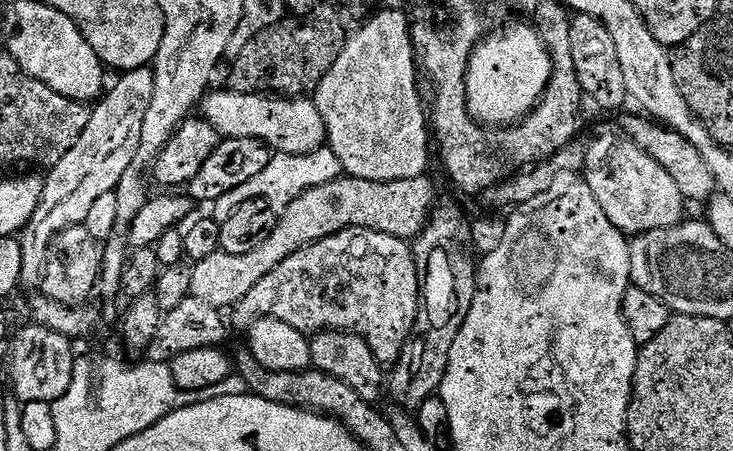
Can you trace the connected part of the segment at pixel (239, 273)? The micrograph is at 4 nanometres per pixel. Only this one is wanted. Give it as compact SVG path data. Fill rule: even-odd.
M344 174L339 180L314 186L294 198L279 213L274 234L270 234L270 238L266 238L258 250L250 250L250 254L219 251L210 254L210 258L195 261L191 265L191 296L202 298L202 302L210 302L210 306L221 310L235 309L244 301L246 294L250 294L250 290L254 290L254 286L258 286L266 274L278 270L278 266L282 266L290 254L298 254L298 250L347 228L369 228L399 240L415 241L420 231L428 225L432 209L438 203L436 184L430 177L425 174L394 182L374 182Z

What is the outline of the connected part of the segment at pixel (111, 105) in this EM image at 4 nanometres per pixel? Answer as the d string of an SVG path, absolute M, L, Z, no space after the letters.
M151 67L135 68L119 77L116 85L109 87L98 103L92 108L90 122L82 130L82 138L47 173L41 201L29 222L19 233L22 246L21 285L26 289L41 287L44 267L48 261L48 251L62 230L83 224L86 214L102 194L115 192L120 185L122 174L134 162L134 154L142 142L142 122L146 122L146 110L150 110L150 98L154 98L156 77Z

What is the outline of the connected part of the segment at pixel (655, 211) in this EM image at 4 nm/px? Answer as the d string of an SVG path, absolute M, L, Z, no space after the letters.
M623 131L600 132L592 141L587 141L582 175L590 190L594 190L594 198L598 198L598 206L602 206L606 218L610 218L610 222L614 222L614 226L618 226L618 230L629 238L641 236L650 230L669 228L685 219L686 201L682 190L678 190L678 182L674 182L674 178L666 174L665 168L658 166L658 162L654 162L654 158L650 158L650 154L646 154L646 150L625 136Z

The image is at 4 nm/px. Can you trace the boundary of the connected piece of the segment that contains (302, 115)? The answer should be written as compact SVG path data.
M231 90L209 91L202 101L202 116L208 120L221 137L258 138L273 153L310 155L325 147L328 130L322 114L308 98L281 98L271 94L238 94Z

